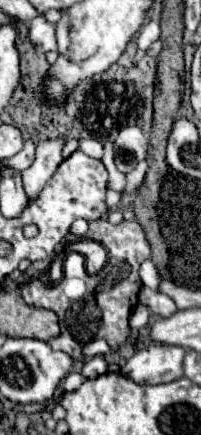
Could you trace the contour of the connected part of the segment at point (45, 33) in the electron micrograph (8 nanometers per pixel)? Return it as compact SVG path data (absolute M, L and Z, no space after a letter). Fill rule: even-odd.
M37 16L29 22L29 40L35 46L35 50L47 54L51 50L57 50L55 44L55 26L47 22L43 16Z

